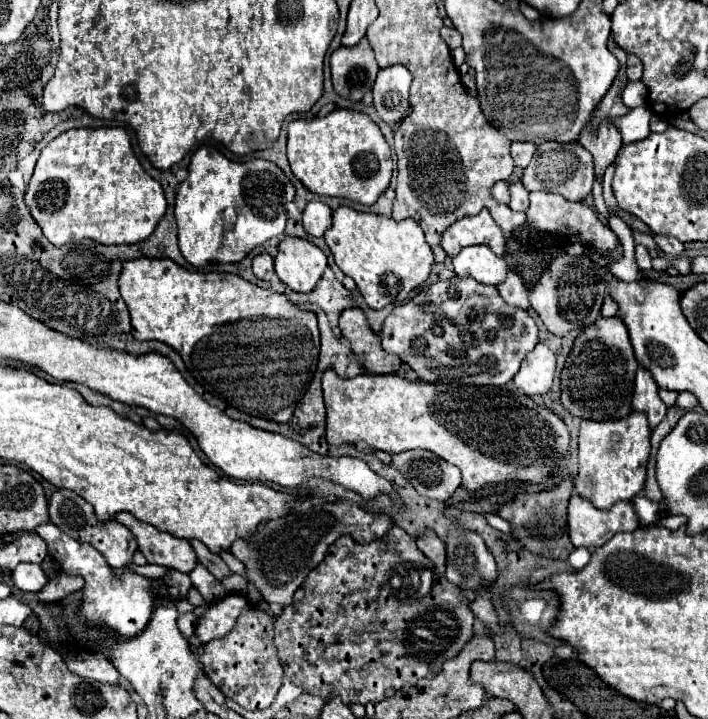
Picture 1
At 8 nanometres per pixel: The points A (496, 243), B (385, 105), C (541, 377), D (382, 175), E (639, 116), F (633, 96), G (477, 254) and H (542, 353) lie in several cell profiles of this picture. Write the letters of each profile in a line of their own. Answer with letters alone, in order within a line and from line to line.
A
B
C H
D
E
F
G

